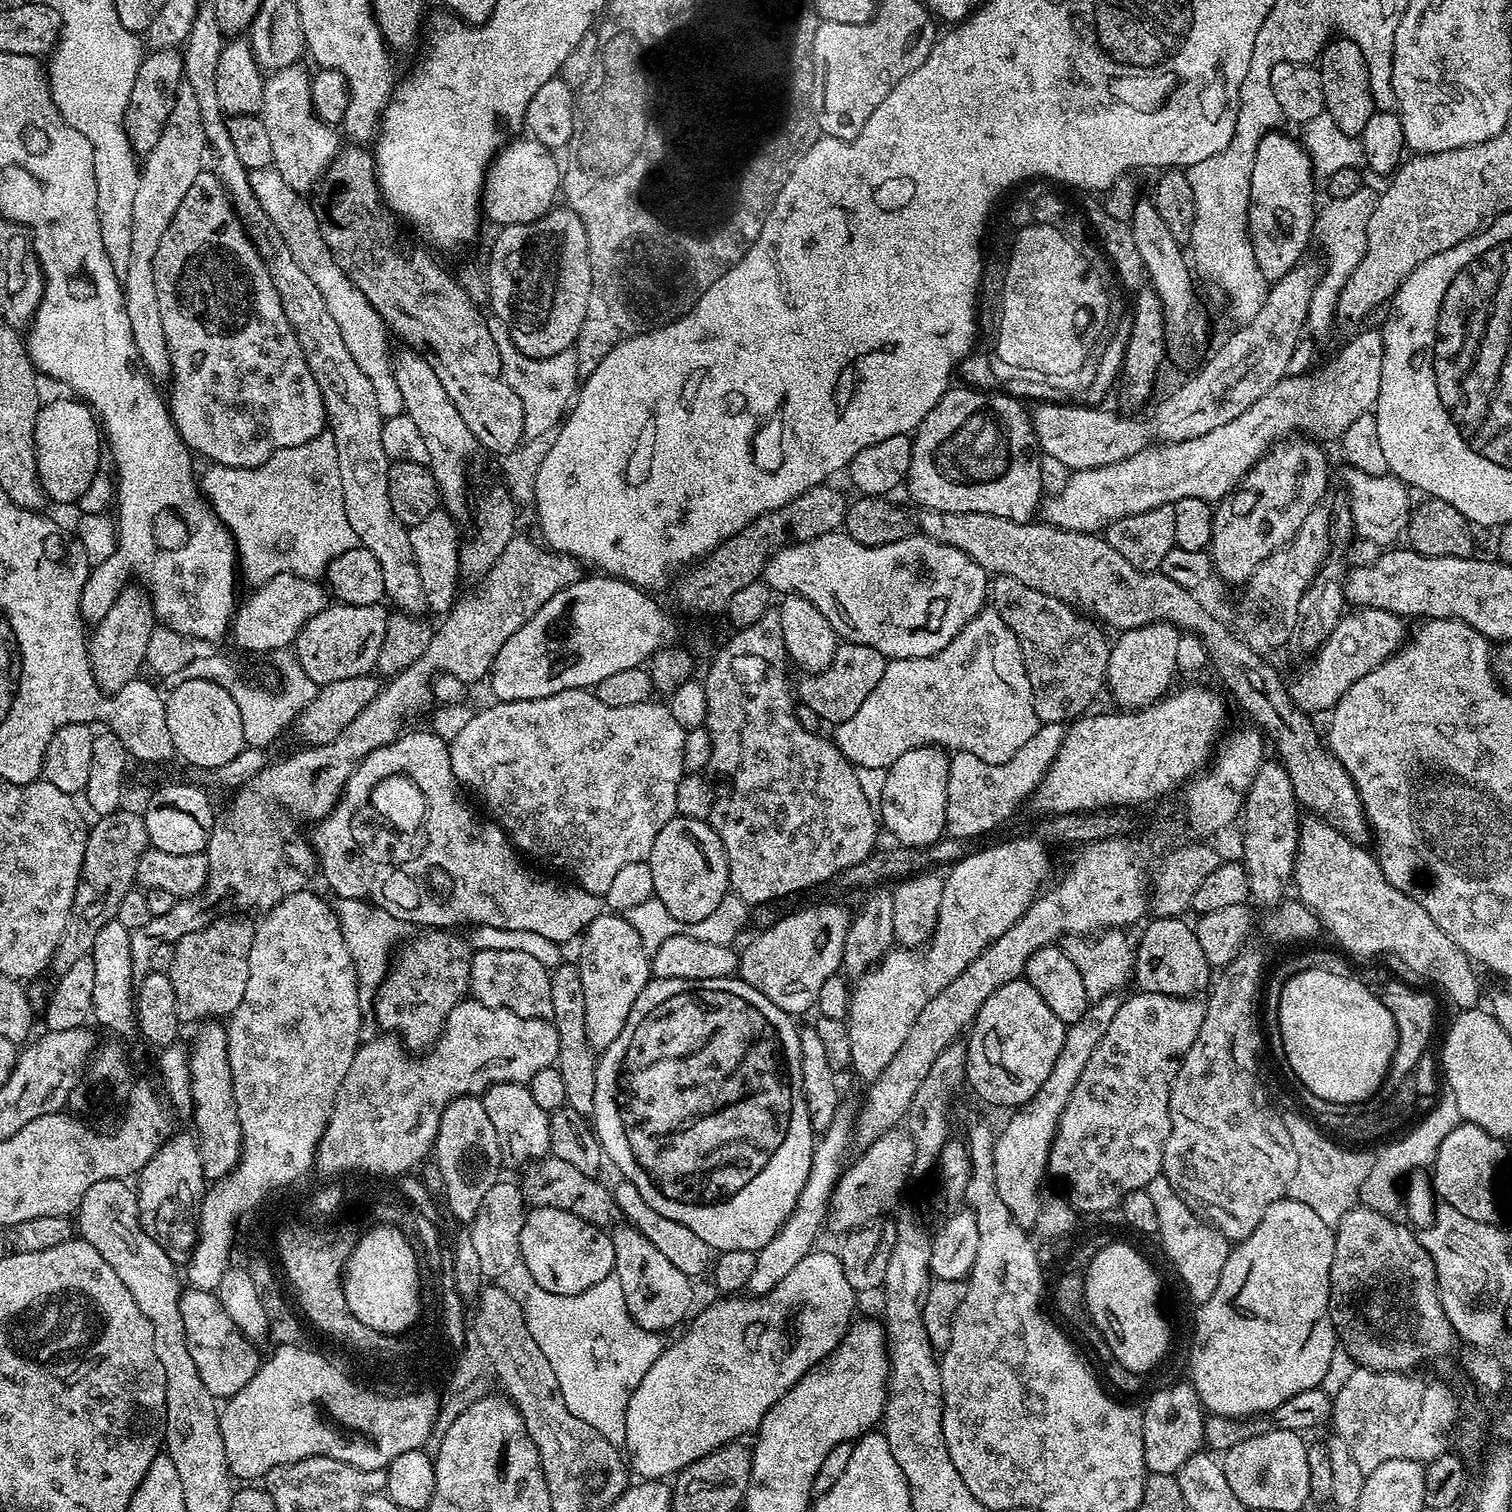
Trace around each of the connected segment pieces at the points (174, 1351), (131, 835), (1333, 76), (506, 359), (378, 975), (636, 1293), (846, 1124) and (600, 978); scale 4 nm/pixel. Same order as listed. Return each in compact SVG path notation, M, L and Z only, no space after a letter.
M117 1178L94 1182L86 1194L82 1194L82 1202L78 1209L78 1232L87 1244L94 1246L106 1262L110 1262L110 1270L122 1278L126 1290L134 1294L134 1302L138 1302L138 1310L150 1318L154 1330L154 1354L158 1362L162 1362L162 1370L166 1370L166 1414L165 1430L172 1430L176 1438L184 1438L184 1428L188 1428L186 1438L202 1438L204 1446L208 1430L212 1430L212 1446L216 1446L216 1456L222 1460L224 1468L224 1490L229 1495L234 1490L234 1477L229 1470L226 1448L223 1445L217 1399L206 1389L202 1377L194 1361L187 1352L186 1334L183 1330L183 1318L180 1313L182 1285L176 1277L177 1265L146 1234L140 1221L140 1211L136 1201L133 1185L127 1179Z
M119 808L110 815L99 817L95 822L88 831L83 868L75 888L68 924L50 965L55 977L66 974L74 962L91 955L98 932L115 919L119 903L133 889L137 862L150 846L144 816L139 811Z
M1333 39L1324 45L1324 50L1318 57L1318 71L1322 78L1324 112L1334 120L1342 134L1359 137L1366 122L1370 122L1372 113L1377 111L1376 103L1372 100L1368 67L1362 50L1358 50L1352 40Z
M492 314L487 317L487 322L490 326L490 335L498 346L500 370L504 381L512 387L514 394L518 394L518 398L522 398L525 437L530 441L546 435L548 431L551 433L563 421L570 401L578 392L578 381L582 373L575 351L559 352L546 358L527 356L516 348L508 325L502 322L502 318Z
M338 898L334 907L339 918L343 940L356 966L359 1008L364 1016L368 1016L375 1009L377 992L381 982L387 976L395 949L394 944L408 931L408 926L403 920L394 918L389 911L382 910L381 907L361 898Z
M627 1222L621 1225L621 1228L613 1227L610 1235L614 1242L614 1274L618 1282L622 1282L622 1294L626 1298L630 1314L647 1332L664 1334L667 1328L672 1328L675 1324L683 1325L693 1311L693 1281L686 1274L682 1274L682 1270L677 1270L658 1251L654 1242L650 1242L650 1238L643 1236Z
M847 1110L838 1111L834 1114L832 1125L816 1141L806 1186L802 1186L802 1194L798 1194L798 1202L790 1218L786 1218L778 1234L774 1234L774 1238L770 1238L770 1242L766 1242L766 1246L756 1253L754 1274L750 1274L747 1286L747 1291L753 1297L765 1296L778 1282L782 1282L782 1278L786 1278L786 1274L790 1274L790 1270L794 1270L794 1266L798 1266L798 1262L802 1262L802 1258L806 1258L817 1247L816 1235L829 1217L832 1194L841 1178L844 1155L848 1152L851 1140L852 1116Z
M602 914L588 925L583 933L584 945L580 948L578 967L582 974L582 995L586 997L586 1038L588 1044L597 1054L602 1054L622 1034L622 1026L626 1026L626 1018L630 1018L630 1010L634 1010L634 1002L638 1002L638 994L647 986L650 979L650 953L643 948L642 939L634 926L620 914Z

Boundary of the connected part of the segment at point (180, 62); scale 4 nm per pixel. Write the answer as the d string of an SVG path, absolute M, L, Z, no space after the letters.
M161 47L145 55L134 78L134 90L130 94L128 109L124 115L124 129L132 143L133 152L147 154L154 142L158 142L158 134L162 134L162 126L166 126L170 110L174 110L176 95L183 80L184 57L176 48Z

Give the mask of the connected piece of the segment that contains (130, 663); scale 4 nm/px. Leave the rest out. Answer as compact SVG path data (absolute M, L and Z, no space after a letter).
M132 586L125 587L118 594L114 606L105 617L102 617L91 629L88 645L88 662L92 668L92 677L96 679L96 687L101 693L111 694L122 690L126 682L137 679L141 675L140 668L145 667L147 642L154 629L154 613L152 601L147 591L140 592Z

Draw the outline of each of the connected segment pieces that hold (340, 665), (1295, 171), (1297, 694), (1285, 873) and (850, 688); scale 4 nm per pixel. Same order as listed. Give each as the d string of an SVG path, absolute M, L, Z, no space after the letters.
M332 602L314 614L294 641L295 656L306 675L319 686L369 675L375 669L378 650L382 650L390 623L390 612L384 607L383 603L354 606Z
M1279 132L1259 141L1251 171L1251 202L1248 203L1248 234L1255 262L1269 283L1276 283L1303 259L1302 252L1314 232L1314 173L1303 145Z
M1362 608L1342 615L1333 632L1323 645L1315 650L1313 659L1290 684L1294 704L1302 713L1315 714L1331 710L1340 701L1340 696L1358 678L1370 674L1382 662L1395 656L1405 647L1405 621L1381 608Z
M1265 761L1255 778L1245 797L1242 810L1242 821L1244 820L1244 836L1242 838L1242 850L1244 857L1242 863L1247 870L1249 901L1260 908L1271 910L1285 899L1286 888L1291 885L1295 871L1295 856L1297 842L1299 840L1300 817L1298 818L1300 804L1295 795L1295 790L1291 784L1291 779L1285 767L1279 762Z
M841 643L837 647L832 665L825 668L823 672L815 673L812 685L808 688L808 693L802 696L802 702L810 706L829 725L841 724L844 720L854 718L858 714L858 706L870 698L870 692L878 682L882 682L882 674L886 670L888 660L878 650L870 646L861 644Z

